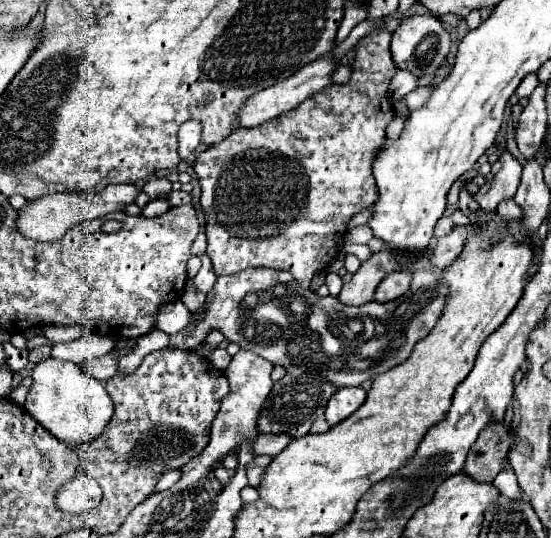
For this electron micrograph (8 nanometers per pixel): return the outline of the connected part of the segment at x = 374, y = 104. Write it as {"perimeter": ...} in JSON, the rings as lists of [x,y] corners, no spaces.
{"perimeter":[[[371,30],[355,46],[351,78],[347,84],[331,82],[325,90],[307,98],[303,106],[283,114],[283,118],[265,122],[255,130],[229,134],[225,140],[209,146],[197,156],[195,174],[203,190],[201,208],[207,220],[207,256],[211,258],[217,276],[253,266],[283,268],[289,270],[305,290],[309,290],[313,276],[325,270],[337,256],[351,214],[371,208],[371,202],[375,202],[371,158],[375,158],[375,150],[383,144],[385,126],[395,116],[391,100],[387,98],[387,86],[397,72],[389,52],[389,42],[389,30]]]}

